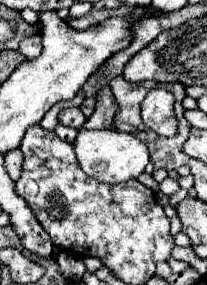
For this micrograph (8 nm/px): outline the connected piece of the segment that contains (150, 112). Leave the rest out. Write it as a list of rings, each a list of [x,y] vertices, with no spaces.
[[[153,88],[141,104],[141,118],[145,126],[155,130],[159,136],[173,136],[177,132],[175,98],[161,88]]]

